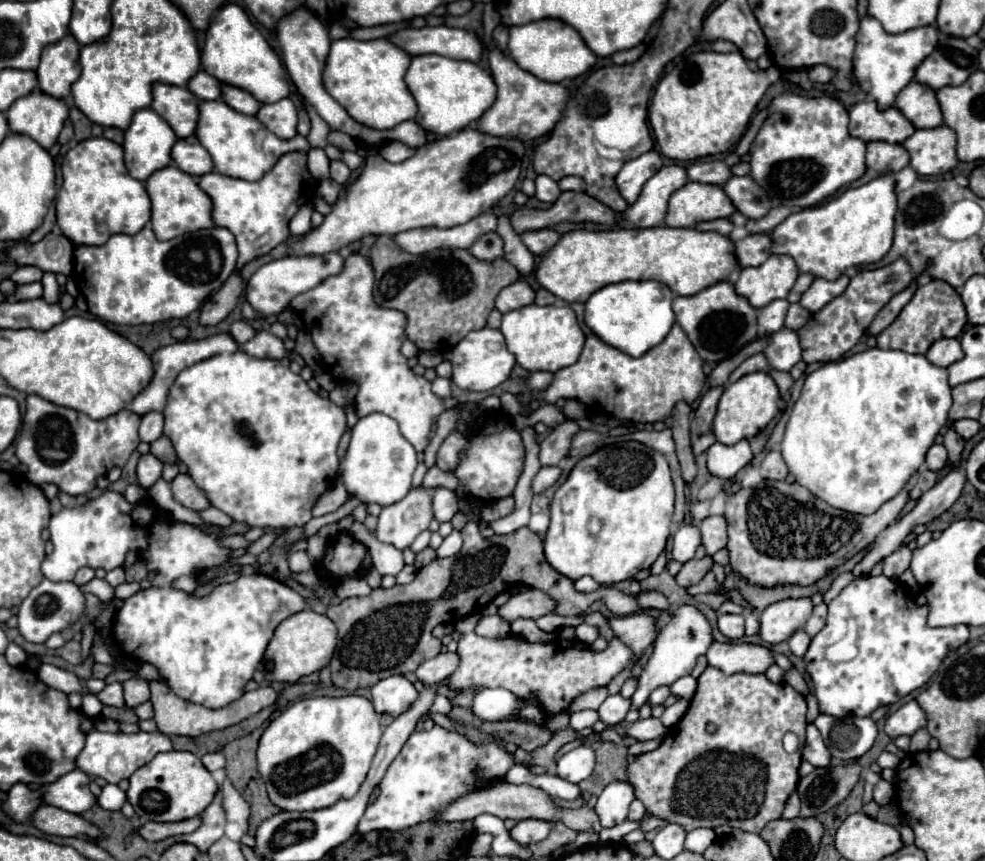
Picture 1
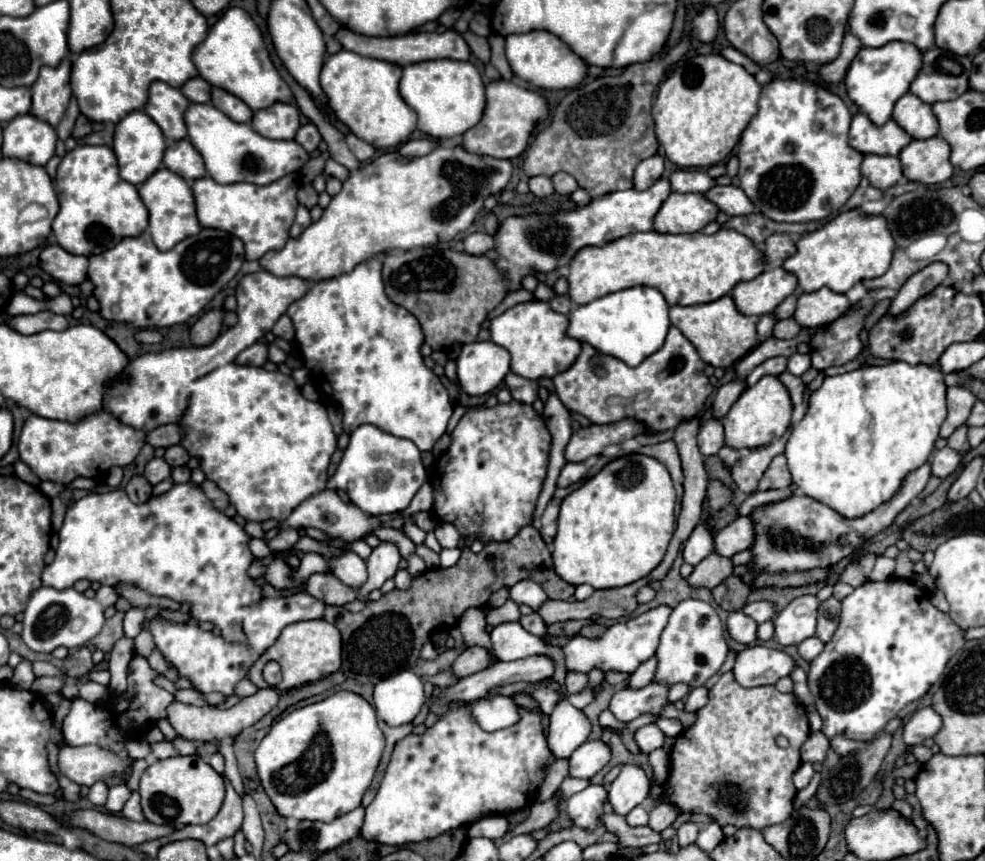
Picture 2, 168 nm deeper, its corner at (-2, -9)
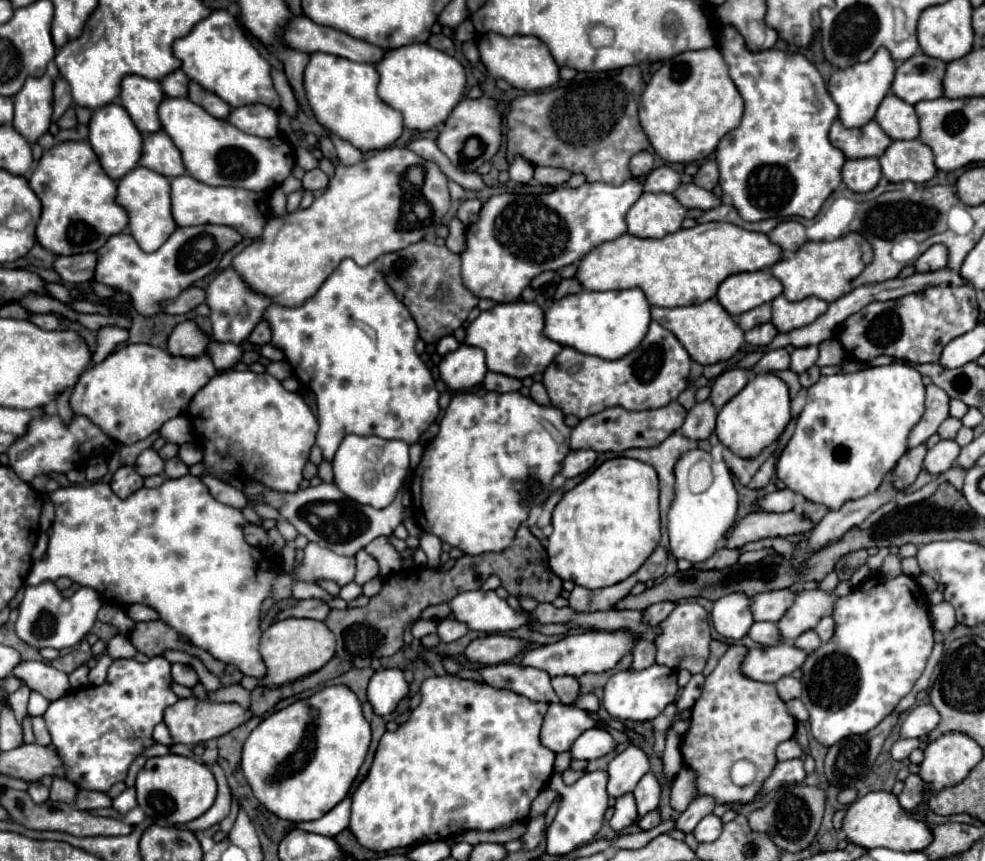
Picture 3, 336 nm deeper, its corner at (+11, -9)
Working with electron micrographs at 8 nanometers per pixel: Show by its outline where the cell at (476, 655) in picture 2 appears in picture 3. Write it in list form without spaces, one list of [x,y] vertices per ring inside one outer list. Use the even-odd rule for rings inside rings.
[[[488,635],[474,639],[466,647],[466,659],[476,665],[498,665],[498,663],[508,663],[514,659],[518,653],[526,649],[526,643],[520,639],[504,637],[504,635]]]

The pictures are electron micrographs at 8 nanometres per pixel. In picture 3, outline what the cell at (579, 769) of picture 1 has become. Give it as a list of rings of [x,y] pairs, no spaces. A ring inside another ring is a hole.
[[[588,729],[584,731],[574,745],[570,747],[570,755],[572,759],[582,759],[582,761],[592,761],[598,757],[604,757],[606,753],[610,753],[614,749],[614,739],[610,737],[610,733],[606,733],[604,729]]]

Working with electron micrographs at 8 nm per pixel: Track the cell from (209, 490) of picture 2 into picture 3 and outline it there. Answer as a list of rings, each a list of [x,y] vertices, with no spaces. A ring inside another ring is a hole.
[[[204,473],[200,479],[208,487],[210,495],[216,501],[220,501],[224,505],[230,505],[234,509],[244,509],[248,505],[248,499],[246,499],[246,495],[240,489],[236,489],[236,487],[232,487],[232,485],[224,483],[224,481],[216,479],[216,477],[212,477],[212,475],[208,475],[208,473]]]

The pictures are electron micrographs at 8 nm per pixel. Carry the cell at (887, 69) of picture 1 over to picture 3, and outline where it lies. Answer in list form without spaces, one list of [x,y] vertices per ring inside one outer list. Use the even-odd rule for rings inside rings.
[[[880,47],[874,53],[874,57],[866,63],[856,63],[846,69],[836,69],[828,81],[828,91],[840,109],[840,115],[838,115],[840,121],[846,127],[864,127],[866,123],[870,123],[874,119],[876,107],[892,87],[894,73],[896,73],[896,65],[884,47]]]

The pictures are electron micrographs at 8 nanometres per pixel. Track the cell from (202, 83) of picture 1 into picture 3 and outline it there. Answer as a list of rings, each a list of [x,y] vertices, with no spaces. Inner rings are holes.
[[[180,69],[164,77],[160,85],[168,97],[188,97],[188,77]]]

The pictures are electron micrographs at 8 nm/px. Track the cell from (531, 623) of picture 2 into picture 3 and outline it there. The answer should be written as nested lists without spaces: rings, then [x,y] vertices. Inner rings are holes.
[[[468,591],[456,595],[450,603],[452,613],[458,621],[464,621],[474,631],[502,633],[514,631],[528,623],[522,611],[512,609],[494,591]]]

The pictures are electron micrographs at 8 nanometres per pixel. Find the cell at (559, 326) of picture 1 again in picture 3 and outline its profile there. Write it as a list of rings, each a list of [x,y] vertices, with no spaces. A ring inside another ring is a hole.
[[[500,303],[482,311],[466,329],[466,343],[486,351],[490,371],[524,379],[544,373],[548,363],[562,351],[562,345],[544,335],[544,309],[538,303]]]

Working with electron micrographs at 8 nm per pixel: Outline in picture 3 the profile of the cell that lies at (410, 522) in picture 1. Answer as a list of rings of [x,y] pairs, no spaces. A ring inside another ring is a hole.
[[[358,551],[356,553],[356,579],[354,581],[358,585],[364,585],[364,583],[368,583],[370,579],[374,579],[378,575],[380,575],[378,561],[372,555],[368,555],[364,551]]]

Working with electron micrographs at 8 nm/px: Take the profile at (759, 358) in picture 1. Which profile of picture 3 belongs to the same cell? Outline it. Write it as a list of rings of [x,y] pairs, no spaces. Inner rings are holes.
[[[786,349],[768,351],[768,353],[764,353],[764,357],[754,365],[754,369],[750,371],[750,375],[766,373],[766,371],[782,371],[782,369],[788,369],[788,363],[790,363],[790,355],[788,355]]]

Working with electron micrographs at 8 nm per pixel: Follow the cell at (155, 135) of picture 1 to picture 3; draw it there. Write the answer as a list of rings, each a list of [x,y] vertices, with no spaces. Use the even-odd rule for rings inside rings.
[[[110,103],[110,105],[94,111],[88,129],[90,129],[88,141],[90,141],[92,149],[96,151],[96,155],[98,155],[108,177],[118,181],[128,171],[138,167],[144,137],[140,135],[140,131],[136,131],[136,125],[132,123],[132,119],[128,119],[128,111],[124,111],[124,107],[120,107],[120,103]]]

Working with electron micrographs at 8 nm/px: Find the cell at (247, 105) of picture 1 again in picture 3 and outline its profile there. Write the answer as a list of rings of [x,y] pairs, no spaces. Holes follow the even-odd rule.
[[[192,81],[190,87],[188,87],[188,99],[192,99],[192,103],[204,107],[210,115],[214,115],[214,117],[218,117],[218,119],[228,119],[228,115],[230,115],[230,111],[232,111],[232,107],[230,107],[228,103],[224,103],[216,93],[200,87],[200,85],[194,83],[194,81]]]

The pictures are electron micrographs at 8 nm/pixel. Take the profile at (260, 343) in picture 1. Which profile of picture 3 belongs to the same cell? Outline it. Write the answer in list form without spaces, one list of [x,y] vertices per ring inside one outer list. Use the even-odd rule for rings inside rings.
[[[210,341],[206,351],[208,351],[208,355],[214,361],[214,367],[218,371],[232,369],[240,361],[240,357],[242,357],[242,349],[238,345],[234,345],[234,343],[216,343],[216,341]]]

